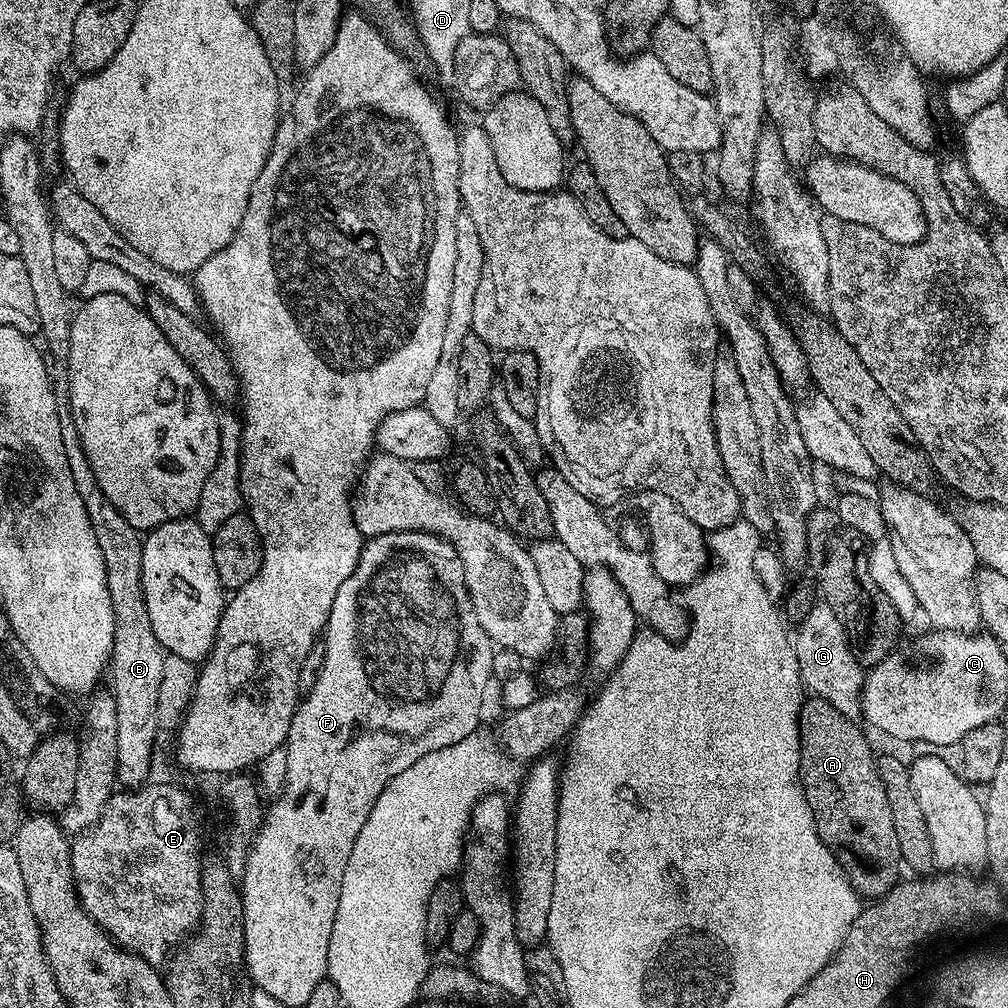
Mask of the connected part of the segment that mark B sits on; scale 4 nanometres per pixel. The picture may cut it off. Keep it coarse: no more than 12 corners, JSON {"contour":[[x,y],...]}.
{"contour":[[54,387],[62,446],[106,562],[116,625],[116,779],[149,779],[166,655],[140,585],[142,536],[102,494]]}

